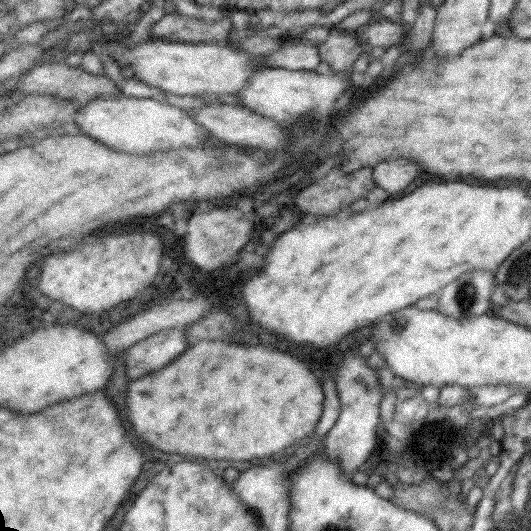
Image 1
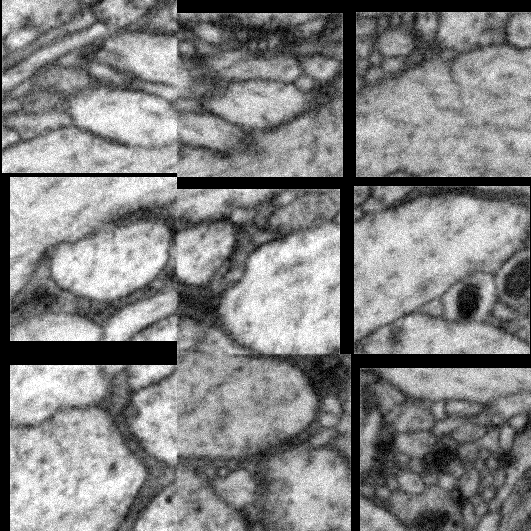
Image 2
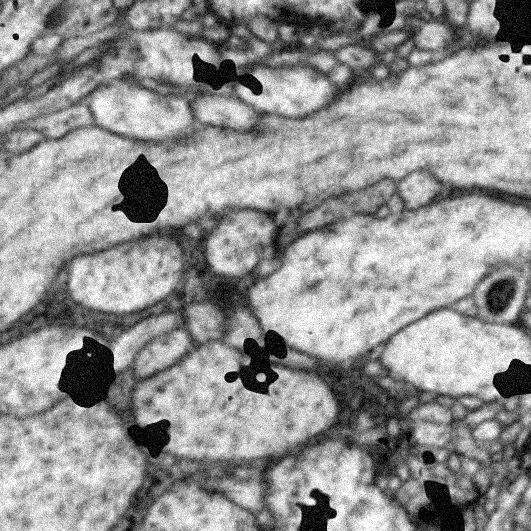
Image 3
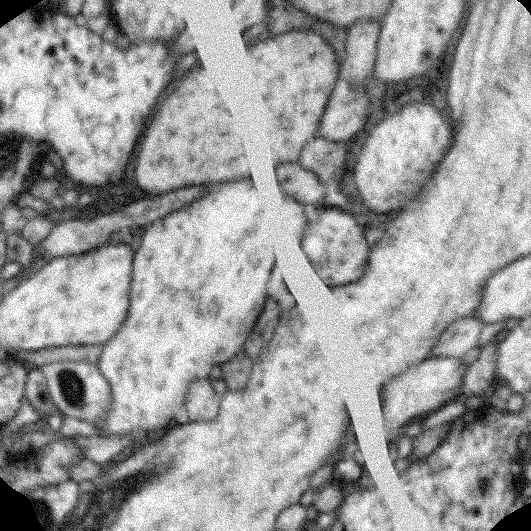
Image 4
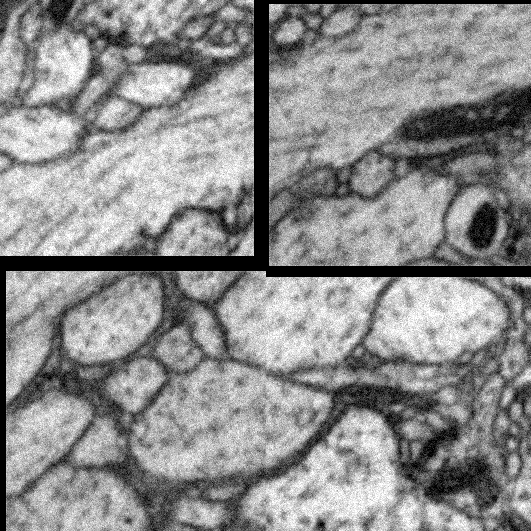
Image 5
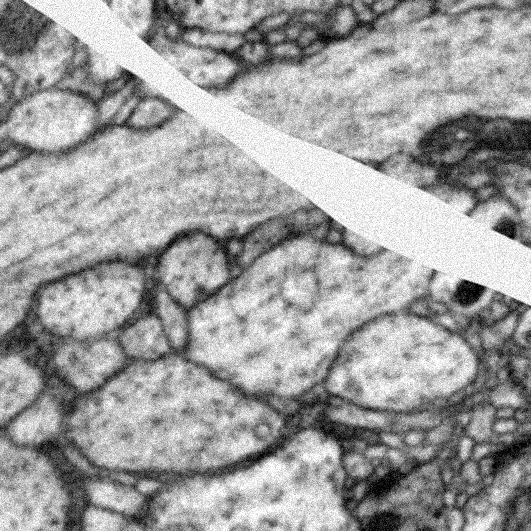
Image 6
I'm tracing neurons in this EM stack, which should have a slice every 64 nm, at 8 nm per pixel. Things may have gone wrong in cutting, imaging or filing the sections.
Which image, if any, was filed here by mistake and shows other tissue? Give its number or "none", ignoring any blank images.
none

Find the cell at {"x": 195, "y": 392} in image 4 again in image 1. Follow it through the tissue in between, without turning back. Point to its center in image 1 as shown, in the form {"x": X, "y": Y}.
{"x": 394, "y": 177}

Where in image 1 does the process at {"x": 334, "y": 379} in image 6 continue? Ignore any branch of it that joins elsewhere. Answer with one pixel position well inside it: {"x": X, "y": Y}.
{"x": 425, "y": 348}

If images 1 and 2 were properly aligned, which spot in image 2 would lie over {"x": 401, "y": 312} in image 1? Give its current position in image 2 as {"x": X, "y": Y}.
{"x": 399, "y": 320}

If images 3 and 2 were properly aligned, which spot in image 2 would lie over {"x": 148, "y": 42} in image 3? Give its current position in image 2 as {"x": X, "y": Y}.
{"x": 119, "y": 37}

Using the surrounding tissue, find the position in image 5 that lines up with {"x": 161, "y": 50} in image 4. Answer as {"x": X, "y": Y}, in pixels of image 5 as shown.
{"x": 263, "y": 508}

